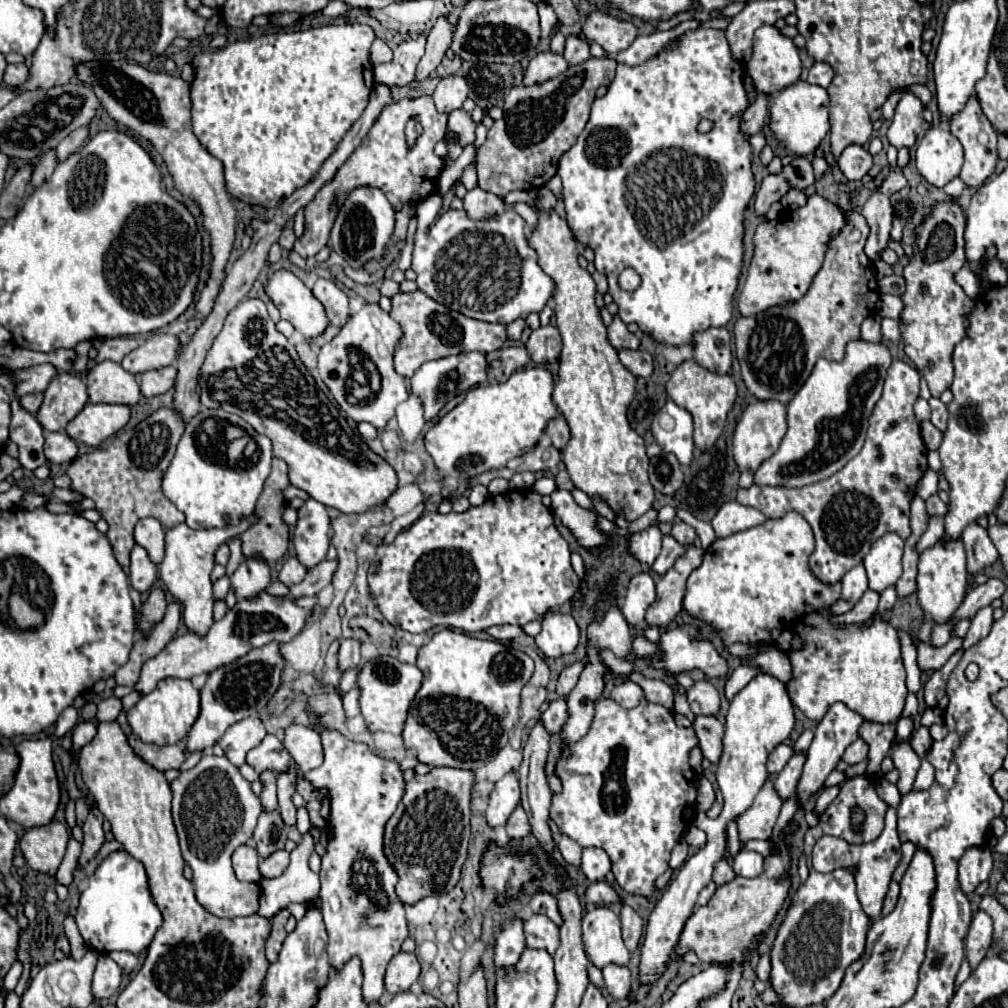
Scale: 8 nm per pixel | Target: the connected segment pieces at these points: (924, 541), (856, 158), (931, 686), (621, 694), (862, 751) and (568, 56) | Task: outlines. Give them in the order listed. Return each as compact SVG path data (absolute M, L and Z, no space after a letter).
M933 516L929 518L929 524L927 524L927 530L921 534L919 542L915 544L915 550L921 554L923 550L927 550L929 546L937 544L945 534L945 526L943 526L943 518L941 516Z
M849 144L839 160L839 170L849 178L849 180L861 180L873 166L873 156L863 148L863 146L857 146L857 144Z
M963 650L955 652L955 654L947 660L947 664L945 664L943 668L939 668L939 670L935 670L935 672L931 674L929 682L925 684L925 704L927 704L929 708L937 706L937 702L945 696L945 684L947 684L947 678L949 678L951 670L957 666L957 662L961 660L961 654L963 654Z
M627 680L627 682L617 682L611 690L611 698L621 704L623 708L635 708L641 698L643 698L643 690L639 684Z
M857 738L853 744L847 746L847 750L843 754L843 762L847 762L849 766L859 764L861 760L867 758L867 752L869 752L869 746L865 746L865 742L861 738Z
M569 36L569 38L567 38L567 44L565 44L565 54L563 54L563 58L567 60L567 64L581 64L581 62L589 60L589 58L591 58L589 44L583 42L581 38Z

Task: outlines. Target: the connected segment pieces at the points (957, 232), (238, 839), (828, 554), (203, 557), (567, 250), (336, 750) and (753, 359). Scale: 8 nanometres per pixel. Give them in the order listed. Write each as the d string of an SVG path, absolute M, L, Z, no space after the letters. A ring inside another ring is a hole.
M941 202L935 204L931 218L919 228L919 236L915 242L915 254L911 256L909 264L903 270L905 282L907 282L907 292L903 294L903 304L905 310L901 314L901 336L905 342L905 356L913 362L913 366L921 372L921 376L927 380L931 396L939 398L943 390L947 390L953 382L953 364L951 364L951 354L953 348L965 338L965 330L969 328L969 314L973 312L975 300L971 300L963 288L955 282L955 272L965 264L965 242L963 242L963 230L965 230L965 214L955 202Z
M205 754L199 764L187 772L181 772L179 778L171 782L173 792L173 820L181 842L183 860L193 868L193 888L197 902L211 914L219 918L235 918L235 916L249 916L259 910L259 888L251 882L237 880L231 868L231 854L237 846L245 844L255 830L257 818L261 814L261 802L253 794L251 784L239 774L239 768L233 766L225 756Z
M893 360L887 370L883 394L869 418L869 430L861 452L837 474L803 486L751 486L737 492L737 502L761 510L767 518L783 518L787 512L801 514L815 534L815 550L809 556L811 572L823 584L839 582L845 572L861 564L873 540L887 532L909 538L909 502L919 478L927 470L927 448L921 438L913 404L919 398L919 372L907 362ZM873 538L873 540L871 540Z
M255 514L243 519L236 526L227 528L211 528L211 530L193 530L187 524L179 524L165 534L165 558L159 564L159 578L163 580L167 592L181 602L183 606L183 622L193 634L207 634L209 626L213 624L213 592L211 592L211 570L215 566L215 550L244 532L249 525L257 522L259 517Z
M537 210L537 214L539 226L531 230L529 244L539 254L539 266L557 286L553 296L555 316L563 338L553 402L571 428L571 440L561 450L561 456L575 488L587 496L599 496L619 518L633 522L653 504L645 444L627 422L627 406L635 396L635 376L621 366L617 350L607 340L607 328L595 306L595 282L577 262L579 250L567 222L555 210Z
M335 730L321 732L325 762L323 766L305 772L305 780L315 788L327 788L331 792L331 816L329 816L329 846L321 862L321 914L327 926L329 942L327 954L331 968L339 970L351 958L359 958L363 966L363 1000L367 1004L379 1002L385 984L383 974L389 960L399 954L403 940L409 936L405 908L395 896L397 874L383 856L383 828L391 818L403 796L405 782L403 772L395 760L375 756L369 746L347 740ZM355 860L369 860L379 875L379 886L387 894L387 900L375 900L369 894L361 894L351 884L351 872Z
M847 212L845 218L847 226L831 238L825 262L815 274L809 292L801 300L785 306L773 306L757 316L739 318L735 322L733 334L741 376L747 390L757 396L757 400L777 400L787 404L809 378L817 358L841 362L845 346L851 340L861 338L859 326L875 308L879 300L879 286L875 268L863 252L869 226L857 212Z

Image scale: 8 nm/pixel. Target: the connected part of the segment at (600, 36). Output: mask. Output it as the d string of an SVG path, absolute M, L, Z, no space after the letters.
M593 12L585 20L585 36L605 48L609 56L631 46L637 38L637 28L631 22L621 22L603 12Z

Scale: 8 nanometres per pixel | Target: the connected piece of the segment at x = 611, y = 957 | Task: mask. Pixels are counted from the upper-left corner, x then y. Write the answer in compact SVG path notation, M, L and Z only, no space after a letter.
M607 906L593 908L583 916L583 946L599 970L607 964L625 966L629 962L629 950L621 940L619 916Z

